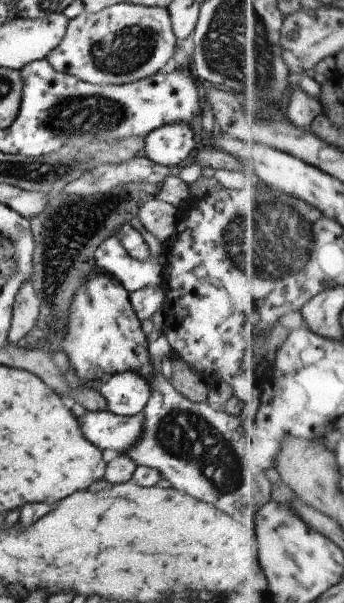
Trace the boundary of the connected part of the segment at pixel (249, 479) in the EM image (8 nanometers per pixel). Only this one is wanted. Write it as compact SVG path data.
M153 329L146 336L146 351L152 373L150 376L150 395L143 407L144 422L142 433L133 448L125 454L136 464L145 465L157 470L161 478L169 481L171 488L185 492L201 502L211 504L213 508L225 512L227 516L233 516L235 522L247 522L255 524L256 516L260 510L272 500L272 477L256 466L248 468L243 466L244 450L244 423L242 410L233 406L225 408L213 407L203 401L194 403L188 398L181 396L169 381L161 375L161 358L168 356L172 351L161 330Z

